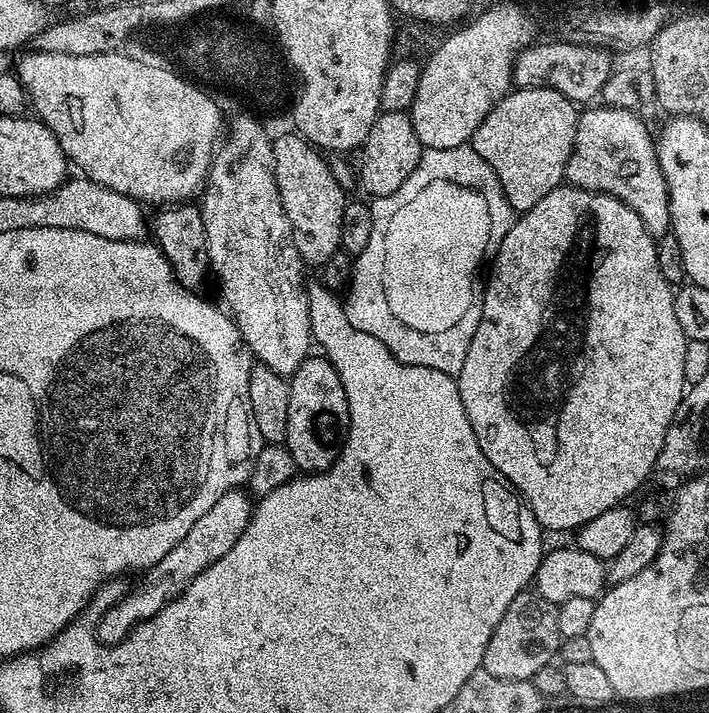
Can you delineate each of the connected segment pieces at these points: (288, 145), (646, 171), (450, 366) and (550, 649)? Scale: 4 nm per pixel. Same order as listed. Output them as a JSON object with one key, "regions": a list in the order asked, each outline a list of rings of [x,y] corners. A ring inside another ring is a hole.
{"regions":[[[[289,130],[285,136],[277,135],[272,141],[272,149],[278,194],[282,198],[286,218],[292,227],[292,237],[298,254],[305,265],[322,266],[330,258],[330,254],[341,251],[340,235],[346,203],[345,189],[338,186],[332,167],[328,165],[321,149],[295,131]]],[[[599,106],[589,112],[581,111],[576,122],[576,148],[568,163],[566,180],[571,187],[589,188],[592,192],[604,192],[608,196],[618,198],[642,218],[648,233],[659,238],[669,231],[672,219],[668,205],[668,187],[660,162],[656,157],[656,146],[653,133],[648,133],[645,121],[636,113],[621,108]]],[[[468,144],[454,146],[450,150],[424,148],[420,153],[420,161],[414,174],[410,174],[410,178],[406,178],[406,182],[402,182],[402,186],[398,186],[398,190],[394,190],[394,194],[375,197],[370,205],[373,214],[373,230],[366,248],[355,257],[352,265],[352,278],[347,285],[347,288],[349,287],[348,300],[346,296],[344,309],[346,318],[350,318],[350,326],[354,326],[366,334],[374,334],[374,338],[378,338],[378,342],[386,345],[390,354],[394,354],[394,358],[398,358],[403,364],[426,366],[434,370],[442,370],[442,374],[447,376],[459,376],[462,362],[466,362],[466,350],[470,350],[470,342],[474,338],[474,330],[478,330],[480,307],[484,301],[481,281],[476,281],[475,276],[480,272],[480,263],[483,262],[484,255],[486,255],[486,260],[494,242],[506,235],[514,223],[512,207],[510,202],[506,202],[506,194],[502,190],[494,170],[490,170],[487,162]]],[[[525,590],[510,602],[509,609],[502,616],[502,622],[494,628],[494,634],[490,636],[490,642],[486,646],[486,654],[482,665],[483,671],[494,674],[498,678],[507,680],[531,680],[542,666],[553,663],[561,651],[562,637],[558,630],[557,605],[546,602],[546,598],[536,595],[535,591]]]]}

